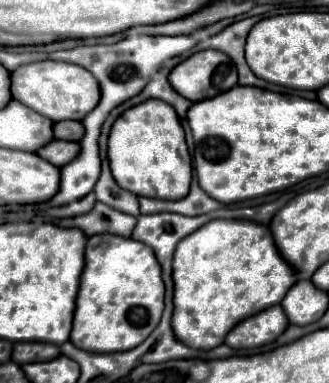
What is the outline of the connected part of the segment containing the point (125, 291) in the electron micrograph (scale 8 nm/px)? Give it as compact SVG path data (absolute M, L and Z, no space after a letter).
M97 234L97 238L87 240L85 268L75 300L69 342L79 350L95 354L131 350L145 342L159 324L163 296L165 286L161 280L161 266L149 246L131 238Z

